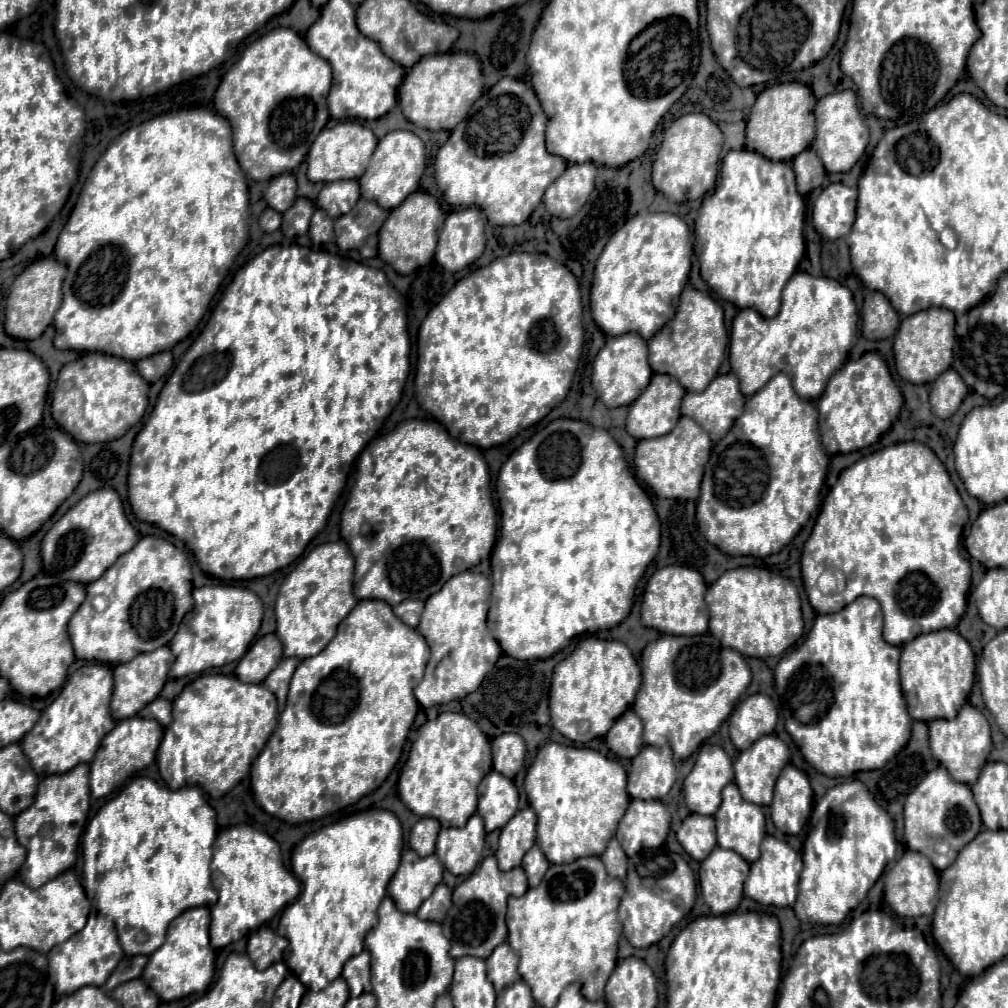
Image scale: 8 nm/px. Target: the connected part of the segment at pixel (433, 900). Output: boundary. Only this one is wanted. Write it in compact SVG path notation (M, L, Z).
M438 884L436 890L432 892L432 896L420 906L420 910L416 912L418 918L424 920L434 920L434 922L442 922L446 912L452 906L452 892L446 884Z

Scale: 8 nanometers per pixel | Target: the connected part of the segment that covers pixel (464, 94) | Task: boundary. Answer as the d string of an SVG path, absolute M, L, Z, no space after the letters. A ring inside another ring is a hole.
M448 52L422 58L400 86L400 108L404 116L420 128L428 130L454 130L468 114L472 102L482 94L482 70L480 62L472 54Z

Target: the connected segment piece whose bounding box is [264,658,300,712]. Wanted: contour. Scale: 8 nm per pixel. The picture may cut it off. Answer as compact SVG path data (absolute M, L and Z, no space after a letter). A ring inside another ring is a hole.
M282 658L280 664L272 670L272 674L268 674L268 678L264 680L264 686L276 694L276 698L278 698L278 710L280 712L284 710L290 678L292 678L294 670L298 668L298 664L300 664L298 658Z

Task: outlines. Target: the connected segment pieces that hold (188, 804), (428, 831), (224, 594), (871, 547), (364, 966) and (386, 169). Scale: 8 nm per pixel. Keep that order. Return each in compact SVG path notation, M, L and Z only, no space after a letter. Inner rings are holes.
M134 778L116 798L106 802L86 826L82 836L84 869L82 885L85 892L95 892L88 918L102 914L116 924L120 944L126 954L150 956L164 944L168 924L188 908L208 906L212 922L212 906L218 902L218 892L212 886L212 844L216 838L216 812L204 800L198 786L184 786L172 792L150 778ZM144 932L146 940L136 942L136 934Z
M422 818L414 824L410 832L410 846L416 850L420 856L434 854L436 848L436 838L440 832L440 822L436 818Z
M218 584L196 588L192 593L194 608L184 616L180 630L170 642L176 662L170 668L170 678L184 678L220 668L240 660L262 624L262 600L240 586Z
M920 442L892 444L846 468L828 492L802 552L802 580L818 614L840 612L858 596L876 598L884 612L884 640L902 646L924 632L956 628L966 610L970 560L962 554L960 536L968 510L944 464Z
M362 950L358 956L352 956L342 970L342 978L348 982L350 996L360 996L364 992L371 992L370 982L371 957L368 950Z
M410 130L388 132L376 146L366 174L358 180L362 198L376 202L384 210L392 210L404 202L412 192L418 190L418 182L424 174L424 142Z

